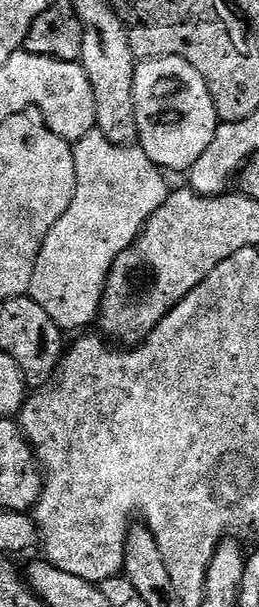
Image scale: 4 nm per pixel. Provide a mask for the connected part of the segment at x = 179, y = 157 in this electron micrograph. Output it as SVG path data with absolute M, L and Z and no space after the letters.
M178 55L161 59L142 59L135 69L135 121L137 143L162 172L188 172L203 157L203 149L211 145L217 132L215 105L203 77Z

